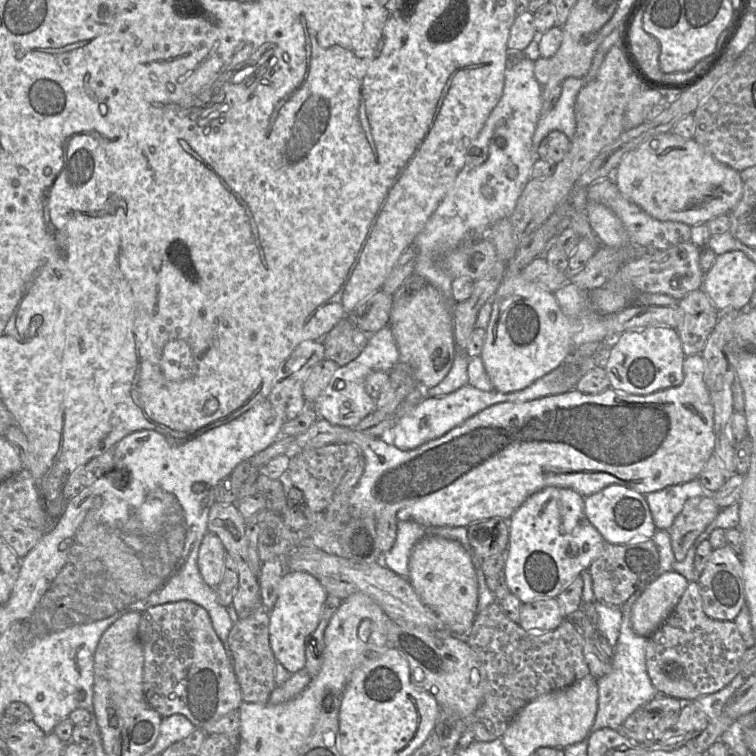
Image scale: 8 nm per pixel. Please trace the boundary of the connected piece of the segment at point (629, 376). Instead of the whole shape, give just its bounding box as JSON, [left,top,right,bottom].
[605,327,686,395]

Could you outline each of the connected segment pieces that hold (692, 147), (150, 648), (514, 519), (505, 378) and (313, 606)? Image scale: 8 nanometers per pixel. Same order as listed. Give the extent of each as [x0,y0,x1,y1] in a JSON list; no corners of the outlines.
[[612,132,744,227],[138,600,243,729],[504,487,605,603],[480,273,573,393],[269,572,327,674]]

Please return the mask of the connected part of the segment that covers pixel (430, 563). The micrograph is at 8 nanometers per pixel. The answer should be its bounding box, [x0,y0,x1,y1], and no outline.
[408,536,478,638]

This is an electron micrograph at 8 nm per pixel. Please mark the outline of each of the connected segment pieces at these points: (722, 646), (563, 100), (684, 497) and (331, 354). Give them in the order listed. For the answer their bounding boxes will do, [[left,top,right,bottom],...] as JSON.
[[647,581,746,700],[532,76,587,159],[644,479,709,530],[322,317,373,366]]

